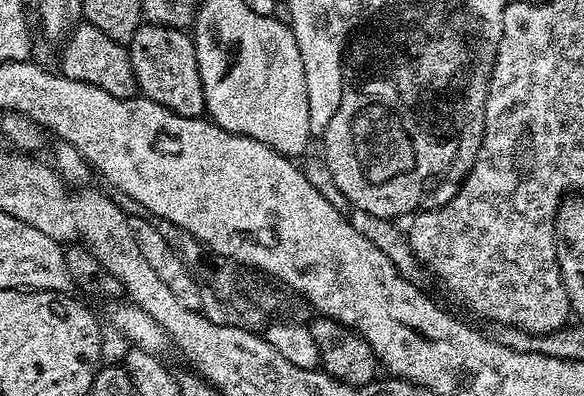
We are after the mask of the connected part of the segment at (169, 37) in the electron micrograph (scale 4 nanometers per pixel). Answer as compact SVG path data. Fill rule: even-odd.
M141 23L132 43L127 45L128 57L132 59L137 89L149 100L166 106L179 116L203 117L204 91L198 74L196 43L187 31L168 28L166 25Z

